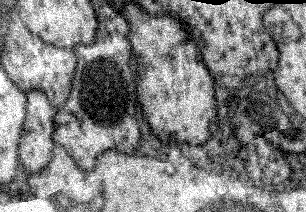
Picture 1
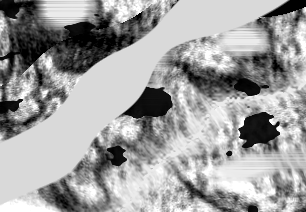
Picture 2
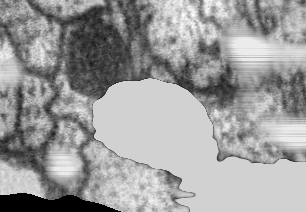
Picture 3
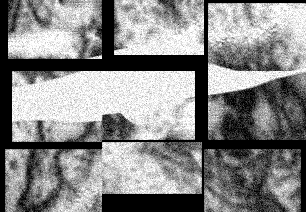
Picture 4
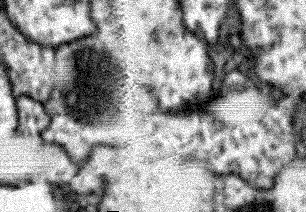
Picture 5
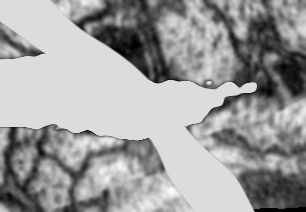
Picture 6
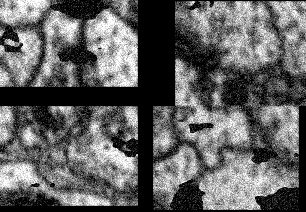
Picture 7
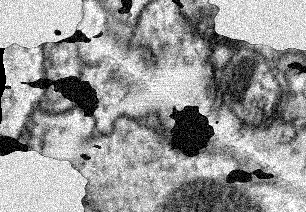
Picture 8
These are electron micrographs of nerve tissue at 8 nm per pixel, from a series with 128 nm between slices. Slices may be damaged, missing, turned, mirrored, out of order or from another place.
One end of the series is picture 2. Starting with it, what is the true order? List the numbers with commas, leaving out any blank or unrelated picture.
2, 3, 5, 6, 1, 4, 7, 8

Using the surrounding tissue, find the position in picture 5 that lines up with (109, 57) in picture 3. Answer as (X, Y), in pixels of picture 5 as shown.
(104, 85)

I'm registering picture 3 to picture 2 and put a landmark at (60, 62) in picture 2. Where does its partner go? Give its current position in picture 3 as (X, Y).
(78, 87)

